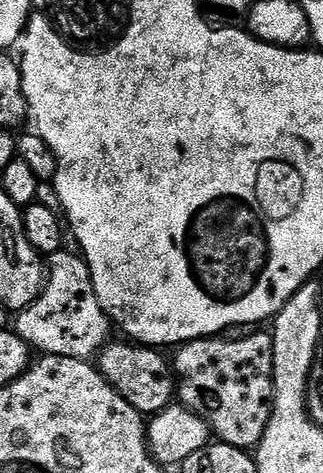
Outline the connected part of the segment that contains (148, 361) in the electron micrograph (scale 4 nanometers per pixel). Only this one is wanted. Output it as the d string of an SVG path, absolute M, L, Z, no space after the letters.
M111 341L100 350L96 360L100 372L141 416L151 418L163 408L171 408L176 395L175 377L169 361L166 358L164 360L153 347L122 342Z

